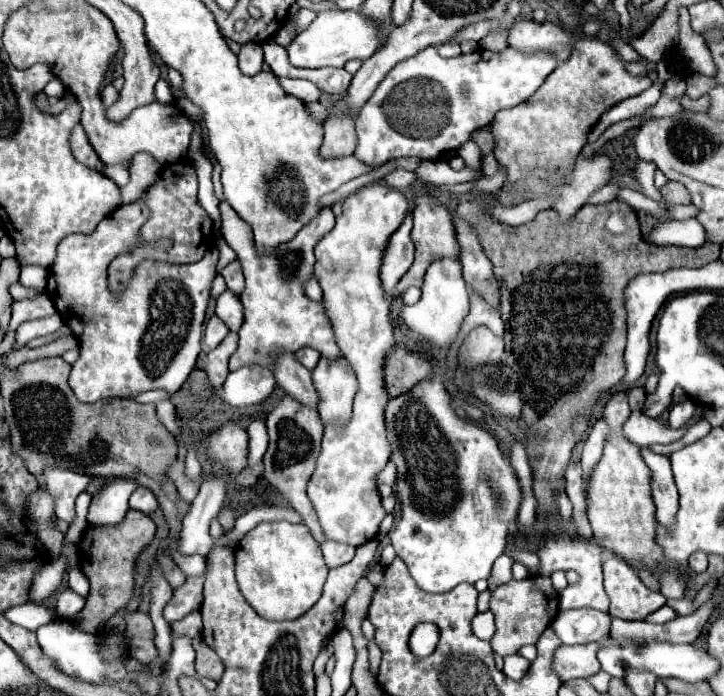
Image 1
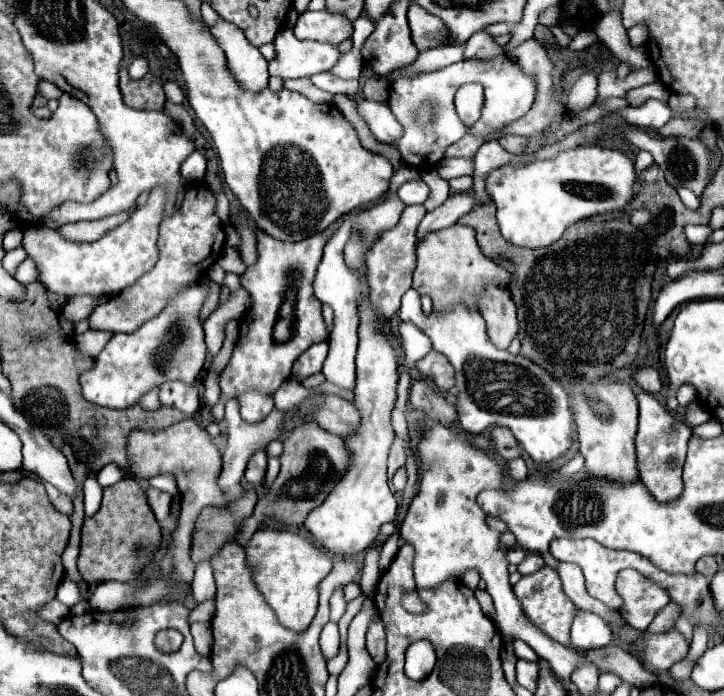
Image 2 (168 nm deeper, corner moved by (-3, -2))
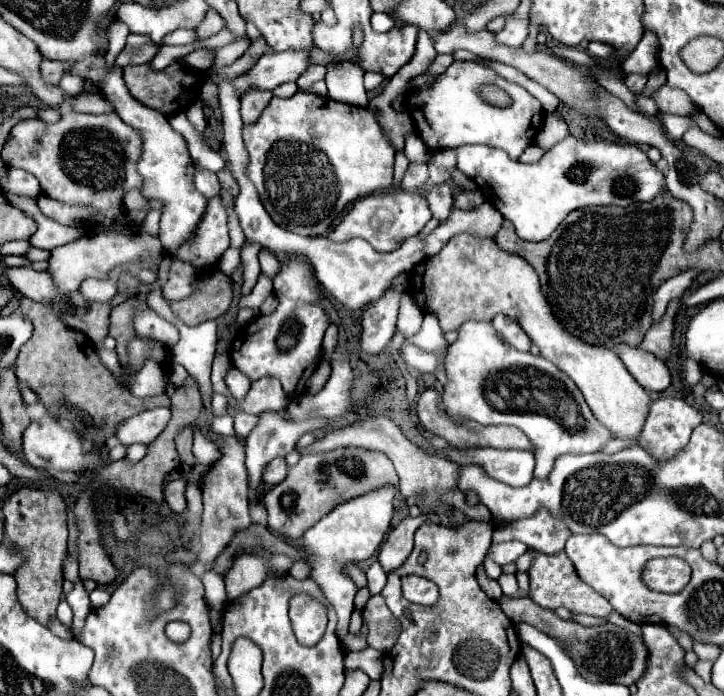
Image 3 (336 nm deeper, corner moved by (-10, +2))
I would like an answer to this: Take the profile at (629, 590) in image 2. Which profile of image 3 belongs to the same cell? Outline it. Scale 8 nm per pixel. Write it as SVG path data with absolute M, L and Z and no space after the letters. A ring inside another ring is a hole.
M655 558L643 566L641 578L645 586L655 592L675 594L687 586L691 578L691 568L679 558Z

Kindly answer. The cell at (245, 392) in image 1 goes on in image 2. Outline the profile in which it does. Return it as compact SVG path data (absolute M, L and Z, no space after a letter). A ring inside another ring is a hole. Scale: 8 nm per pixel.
M248 390L248 392L244 392L244 396L238 396L236 400L240 402L242 420L248 424L256 424L272 412L272 396L266 396L260 392Z

